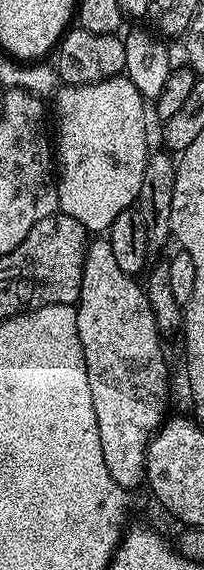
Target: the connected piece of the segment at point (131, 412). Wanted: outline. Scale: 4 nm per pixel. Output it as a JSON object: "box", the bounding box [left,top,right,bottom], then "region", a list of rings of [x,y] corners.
{"box":[75,237,167,489],"region":[[[95,237],[88,242],[85,261],[83,262],[83,272],[81,273],[81,293],[79,301],[75,307],[77,313],[77,333],[81,337],[81,349],[85,357],[87,366],[87,376],[89,377],[89,393],[93,393],[93,413],[97,413],[97,433],[101,433],[101,453],[105,453],[105,465],[117,481],[119,487],[134,489],[138,483],[142,484],[145,479],[145,464],[147,462],[147,445],[156,431],[163,426],[167,411],[167,359],[163,356],[164,340],[158,331],[154,313],[150,309],[150,301],[147,299],[146,290],[137,284],[136,276],[125,273],[117,265],[117,260],[113,254],[113,245],[105,237]]]}

